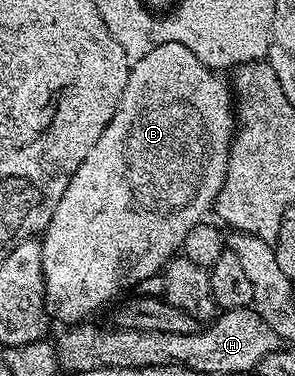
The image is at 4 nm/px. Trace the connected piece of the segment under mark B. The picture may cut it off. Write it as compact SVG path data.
M161 43L161 47L153 47L149 55L132 64L131 78L125 87L125 95L121 99L119 109L113 115L101 139L97 139L97 147L93 147L93 151L85 155L85 163L77 167L69 187L65 187L65 195L61 195L61 203L57 203L53 219L41 237L43 281L47 284L46 307L53 311L54 320L56 317L59 321L67 321L65 323L82 322L92 316L90 313L94 309L99 309L106 301L113 300L127 284L135 287L140 281L158 274L163 266L182 250L185 235L189 235L189 231L193 231L193 227L212 212L215 200L219 198L219 192L227 178L231 142L235 139L237 128L237 113L236 110L235 113L231 110L231 93L227 90L226 83L219 77L222 76L216 70L203 65L201 59L197 59L197 55L193 55L193 51L189 51L189 47L181 43Z

